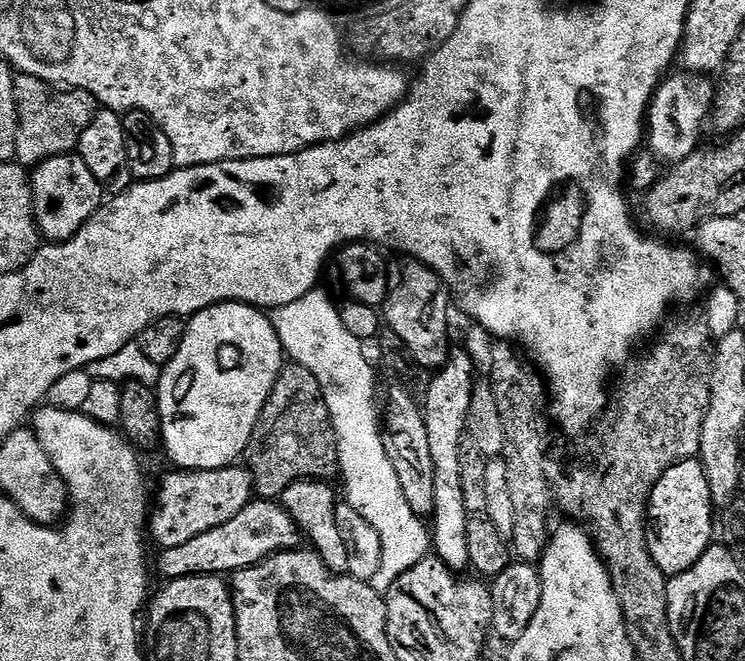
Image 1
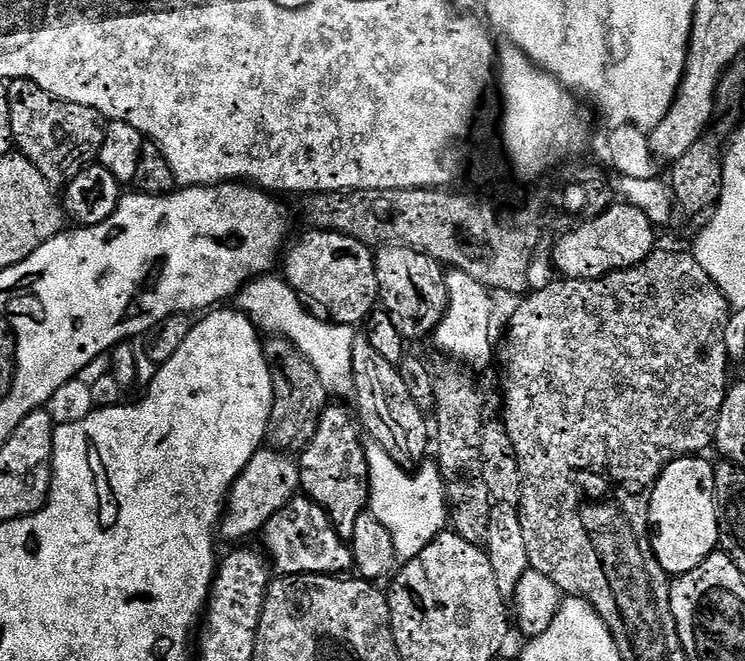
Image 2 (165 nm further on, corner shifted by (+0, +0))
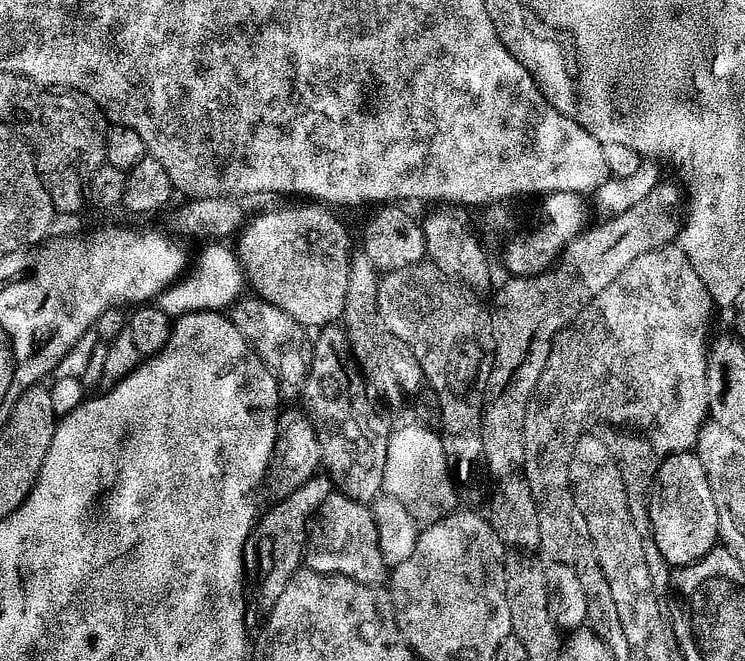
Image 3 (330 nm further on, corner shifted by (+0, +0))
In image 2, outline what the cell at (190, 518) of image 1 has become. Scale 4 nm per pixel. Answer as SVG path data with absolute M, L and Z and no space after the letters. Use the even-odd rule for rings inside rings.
M261 447L232 484L224 515L218 525L219 539L244 540L255 532L257 535L275 512L287 506L291 500L297 499L300 491L300 469L297 461L279 450Z

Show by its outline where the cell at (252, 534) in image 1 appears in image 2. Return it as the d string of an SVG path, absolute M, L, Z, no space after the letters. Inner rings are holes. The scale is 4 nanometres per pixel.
M309 498L291 500L275 512L262 529L263 536L263 551L271 567L275 571L277 568L284 576L339 576L353 571L349 541L340 536L324 508Z

